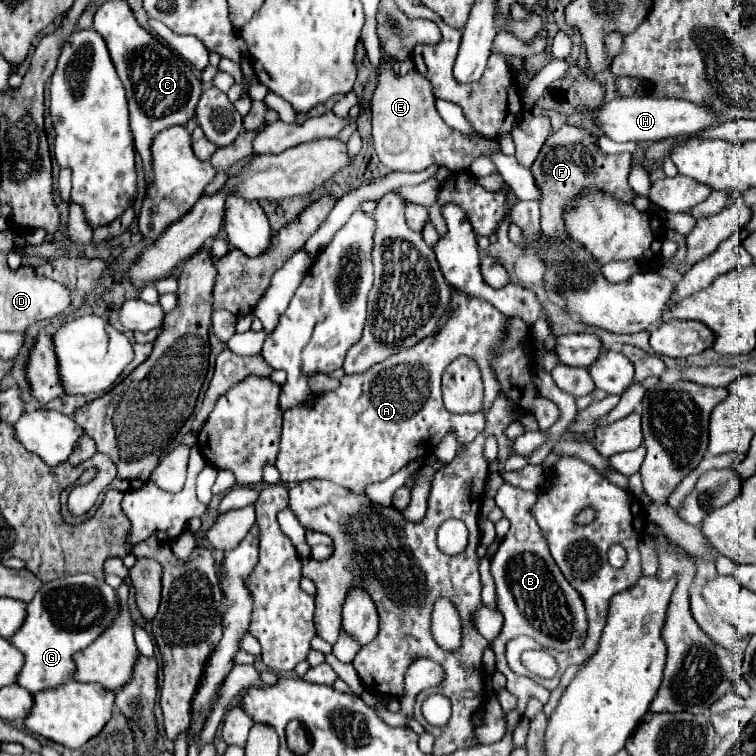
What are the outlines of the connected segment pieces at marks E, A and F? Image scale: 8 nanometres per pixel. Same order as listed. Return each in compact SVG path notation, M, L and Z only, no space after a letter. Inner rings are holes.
M380 64L380 82L372 96L372 140L376 154L384 166L394 172L422 172L430 166L446 166L452 172L470 170L470 164L480 156L490 156L500 152L498 140L486 140L482 136L466 136L454 128L450 128L434 108L434 94L428 80L420 78L420 74L410 74L408 78L396 78L390 64Z
M456 292L454 294L454 300L456 300L456 308L450 312L450 318L448 322L436 332L436 336L432 338L426 338L422 344L416 344L414 348L408 348L404 352L398 352L396 356L390 356L388 360L372 366L368 372L364 374L356 374L356 376L344 376L340 380L340 388L334 390L334 392L326 392L326 394L320 394L316 398L310 400L308 406L296 406L288 412L284 412L284 422L282 422L282 440L280 440L280 450L278 450L278 458L276 458L276 468L280 470L280 480L282 482L300 482L300 480L308 480L308 478L328 478L328 480L334 480L336 484L344 486L344 488L350 488L354 494L366 494L366 486L368 484L374 484L374 482L382 482L386 480L388 476L392 476L394 472L398 472L400 468L404 468L406 464L414 462L414 460L420 460L422 456L430 456L434 452L434 448L440 444L440 440L448 434L448 432L454 432L456 434L456 440L460 444L468 444L474 440L474 436L478 436L482 430L484 430L484 416L482 414L450 414L444 404L442 404L442 392L440 392L440 378L442 378L442 372L444 368L460 354L468 354L468 356L474 356L474 360L478 362L480 370L482 370L482 380L484 380L484 396L486 396L486 402L492 402L494 396L498 396L500 392L500 382L496 378L496 372L492 368L492 362L496 358L496 354L502 350L502 344L504 344L504 332L508 332L508 316L500 314L496 308L492 308L492 304L488 304L486 300L482 298L474 298L474 296L464 296L462 292ZM312 420L316 424L316 430L320 434L312 434Z
M562 126L558 132L554 132L544 148L540 150L536 162L532 164L532 174L536 178L536 184L542 190L540 198L540 212L542 212L542 230L548 236L568 236L564 222L562 222L562 210L564 204L576 194L576 190L586 186L596 186L602 190L608 190L622 202L634 200L638 194L628 186L628 174L630 174L630 154L614 154L608 156L598 148L598 140L592 132L580 128L580 126Z

